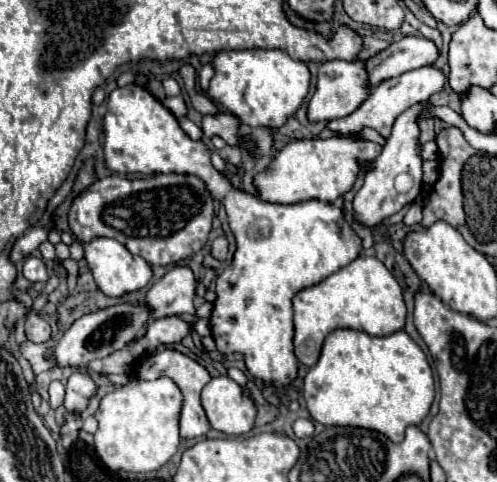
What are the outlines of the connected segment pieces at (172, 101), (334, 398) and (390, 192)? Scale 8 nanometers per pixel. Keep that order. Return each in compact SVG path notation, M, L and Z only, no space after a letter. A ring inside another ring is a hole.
M177 95L177 97L167 97L165 101L163 101L163 105L175 115L175 117L185 117L187 115L187 105L185 105L185 99L181 97L181 95Z
M337 329L327 335L319 361L305 375L303 397L311 417L325 427L363 427L383 433L393 443L401 443L405 429L421 425L427 417L435 397L435 381L425 353L405 331L387 337L371 337L363 331Z
M415 103L407 111L403 111L393 125L393 131L387 139L387 145L383 147L381 155L371 161L371 167L365 171L365 183L359 189L359 193L353 199L353 221L359 223L361 227L375 227L383 223L389 215L397 213L405 205L413 203L415 197L421 191L421 143L419 143L419 117L423 113L425 105ZM405 173L411 179L411 187L407 191L399 191L395 187L397 177Z

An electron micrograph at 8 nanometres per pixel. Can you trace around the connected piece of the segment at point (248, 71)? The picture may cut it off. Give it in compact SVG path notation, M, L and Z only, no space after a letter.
M221 51L215 57L215 75L207 95L249 127L279 129L301 107L309 91L310 79L307 64L293 61L283 51Z

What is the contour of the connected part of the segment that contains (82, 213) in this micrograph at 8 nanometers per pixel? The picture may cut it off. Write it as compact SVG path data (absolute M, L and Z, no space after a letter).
M117 175L91 183L79 193L69 207L69 229L81 243L89 243L95 237L111 237L123 243L133 255L141 255L151 265L175 265L193 253L197 253L211 231L213 199L205 189L205 183L193 175L153 175L147 179L121 179Z

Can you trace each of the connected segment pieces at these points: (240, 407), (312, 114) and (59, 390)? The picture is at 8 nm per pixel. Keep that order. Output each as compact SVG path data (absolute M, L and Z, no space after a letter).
M219 375L211 379L201 391L201 403L215 431L243 435L253 429L257 407L231 377Z
M365 59L325 61L319 67L317 91L309 101L309 111L307 111L309 121L331 121L351 115L369 95L371 95L371 83L369 83L369 71Z
M53 381L51 387L49 387L49 405L51 405L51 409L61 407L63 399L65 399L65 387L59 381Z

